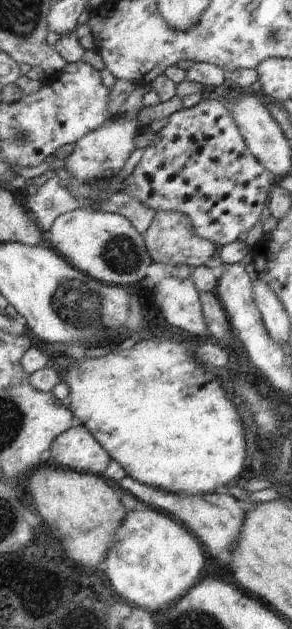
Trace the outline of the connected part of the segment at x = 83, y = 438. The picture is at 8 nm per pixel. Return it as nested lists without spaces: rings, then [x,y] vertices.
[[[82,424],[59,436],[47,459],[59,466],[105,477],[113,458],[95,433]]]

